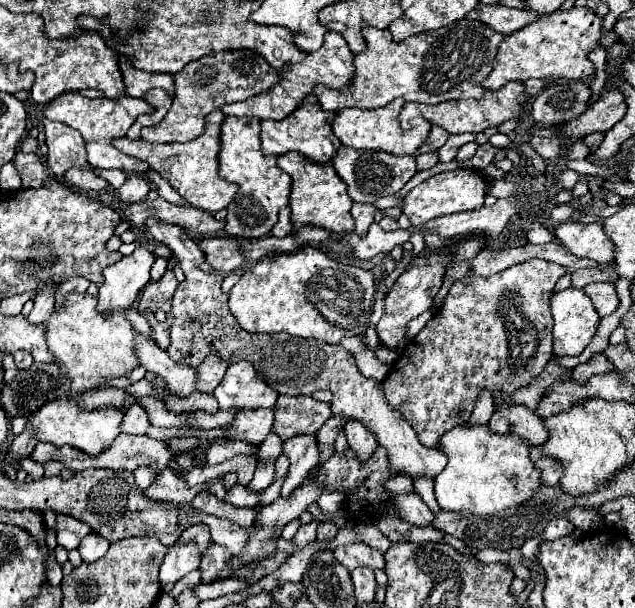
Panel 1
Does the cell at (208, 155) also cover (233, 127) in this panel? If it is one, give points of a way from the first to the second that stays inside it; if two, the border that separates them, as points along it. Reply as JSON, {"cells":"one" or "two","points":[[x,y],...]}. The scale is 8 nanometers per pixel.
{"cells":"two","points":[[226,209],[228,204],[236,197],[236,192],[239,188],[238,184],[224,180],[219,173],[221,129],[227,117]]}

